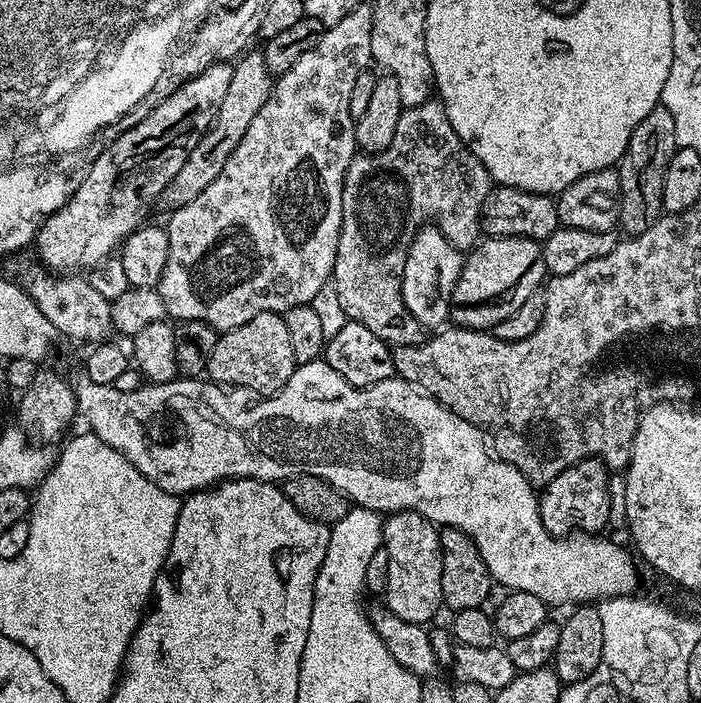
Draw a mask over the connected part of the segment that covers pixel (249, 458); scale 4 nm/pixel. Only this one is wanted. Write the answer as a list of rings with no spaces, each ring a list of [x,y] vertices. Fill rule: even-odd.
[[[321,358],[314,362],[297,364],[286,386],[282,386],[277,392],[264,395],[251,392],[249,388],[217,384],[208,378],[175,378],[164,384],[148,382],[136,392],[120,392],[111,384],[95,384],[90,382],[90,378],[86,375],[77,376],[77,380],[74,380],[76,407],[82,420],[84,416],[85,422],[92,427],[89,428],[91,435],[102,438],[102,442],[106,442],[114,450],[121,452],[147,480],[154,482],[172,496],[184,498],[193,492],[211,488],[226,480],[283,482],[291,476],[314,475],[336,488],[357,508],[369,508],[381,514],[391,514],[400,512],[404,508],[411,508],[413,512],[422,514],[437,526],[462,530],[474,542],[474,546],[478,546],[478,554],[482,554],[482,562],[486,562],[488,572],[497,585],[505,584],[505,589],[534,594],[534,598],[542,598],[542,602],[549,606],[555,606],[555,604],[580,606],[585,602],[600,602],[596,600],[604,600],[607,596],[628,596],[636,588],[637,561],[631,551],[628,553],[622,545],[615,544],[612,540],[603,540],[605,537],[600,534],[574,532],[566,536],[552,536],[548,533],[546,526],[542,526],[540,501],[534,491],[534,485],[514,465],[507,464],[505,460],[501,460],[499,456],[490,451],[490,444],[485,433],[470,422],[466,422],[466,418],[458,418],[458,414],[451,412],[445,404],[438,403],[418,386],[401,380],[397,375],[382,382],[374,382],[374,386],[355,388],[353,384],[346,382],[346,378],[342,378],[342,374],[338,374],[338,370],[334,370]]]

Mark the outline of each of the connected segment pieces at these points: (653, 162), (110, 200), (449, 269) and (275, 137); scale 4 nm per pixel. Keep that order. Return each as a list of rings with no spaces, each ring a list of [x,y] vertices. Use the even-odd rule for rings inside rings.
[[[657,106],[634,126],[630,142],[622,154],[618,165],[620,174],[620,222],[628,236],[641,236],[647,228],[660,219],[662,206],[662,181],[666,179],[666,166],[677,150],[674,114],[663,106]]]
[[[228,62],[215,63],[202,70],[197,76],[185,79],[172,94],[166,97],[152,112],[146,114],[134,127],[126,129],[115,139],[109,139],[99,149],[98,158],[89,166],[85,180],[78,186],[77,192],[56,212],[48,215],[35,236],[34,248],[40,251],[39,263],[51,268],[56,274],[69,270],[87,270],[98,262],[113,255],[135,228],[145,223],[144,210],[150,204],[156,204],[164,187],[170,179],[170,169],[185,159],[186,153],[194,150],[203,138],[204,131],[216,118],[216,111],[226,98],[226,86],[230,86],[233,65]]]
[[[435,226],[419,228],[412,239],[400,289],[406,310],[425,329],[439,329],[449,319],[454,286],[464,265],[464,256],[456,248],[459,247],[444,237]]]
[[[362,2],[342,22],[325,27],[322,38],[314,50],[306,50],[290,70],[286,70],[281,76],[275,77],[272,85],[270,98],[254,114],[254,122],[250,122],[250,127],[246,129],[246,134],[242,134],[242,142],[226,158],[226,166],[222,166],[222,174],[194,198],[181,208],[171,209],[172,216],[166,221],[168,230],[168,241],[170,250],[166,258],[166,270],[162,270],[162,278],[158,285],[158,291],[164,311],[173,321],[185,322],[195,321],[196,323],[206,323],[216,329],[217,333],[223,334],[242,326],[242,322],[250,322],[254,314],[263,312],[279,312],[281,314],[289,312],[294,306],[312,304],[315,296],[331,281],[332,267],[336,261],[336,251],[338,250],[338,234],[342,226],[342,186],[346,178],[346,170],[350,166],[353,156],[357,155],[356,147],[356,122],[350,114],[350,93],[353,90],[354,82],[358,74],[362,74],[373,63],[372,51],[370,50],[370,30],[372,29],[372,6],[371,3]]]

